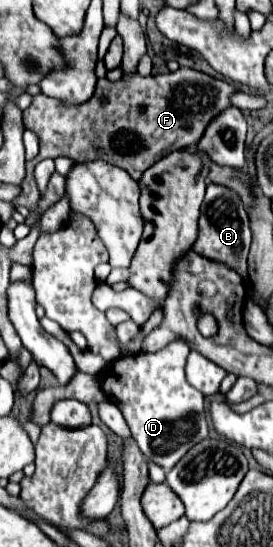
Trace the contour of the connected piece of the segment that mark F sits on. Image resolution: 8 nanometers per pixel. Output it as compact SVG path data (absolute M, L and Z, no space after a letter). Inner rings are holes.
M189 67L147 77L127 73L119 81L99 79L93 97L75 107L67 107L47 95L35 95L31 107L23 111L23 124L25 129L37 133L41 143L47 143L41 145L39 161L57 157L61 143L61 155L69 155L71 161L103 159L111 165L121 165L133 179L139 179L165 153L199 143L207 125L219 113L233 107L229 97L237 91L237 85Z

